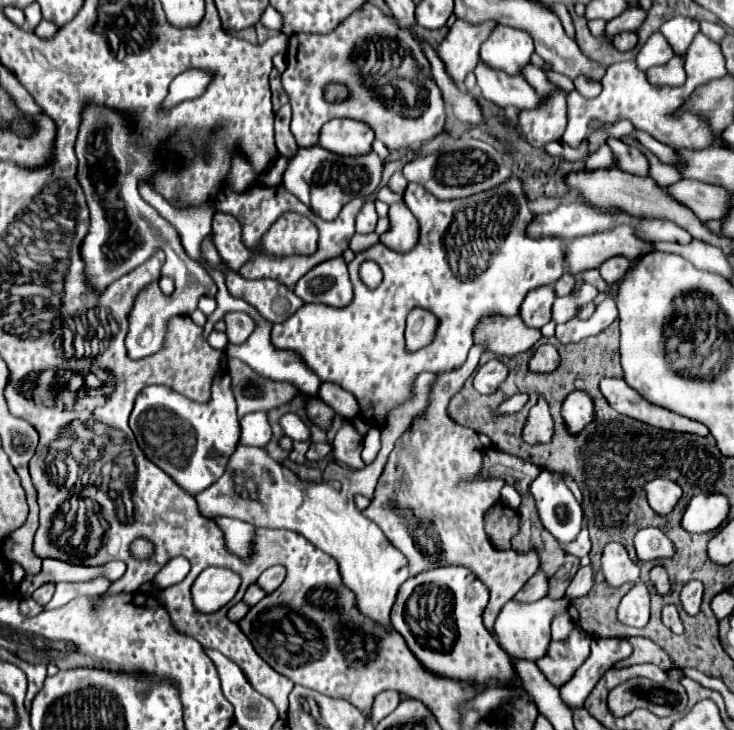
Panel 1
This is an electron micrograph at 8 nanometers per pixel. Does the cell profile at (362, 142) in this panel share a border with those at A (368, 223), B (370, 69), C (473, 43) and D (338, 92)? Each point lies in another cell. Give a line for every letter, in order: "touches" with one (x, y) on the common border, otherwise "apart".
A: apart
B: touches (348, 118)
C: apart
D: apart

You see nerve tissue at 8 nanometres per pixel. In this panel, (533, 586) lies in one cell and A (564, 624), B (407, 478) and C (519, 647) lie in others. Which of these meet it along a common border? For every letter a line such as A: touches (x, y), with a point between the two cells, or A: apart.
A: apart
B: touches (524, 583)
C: touches (528, 602)

